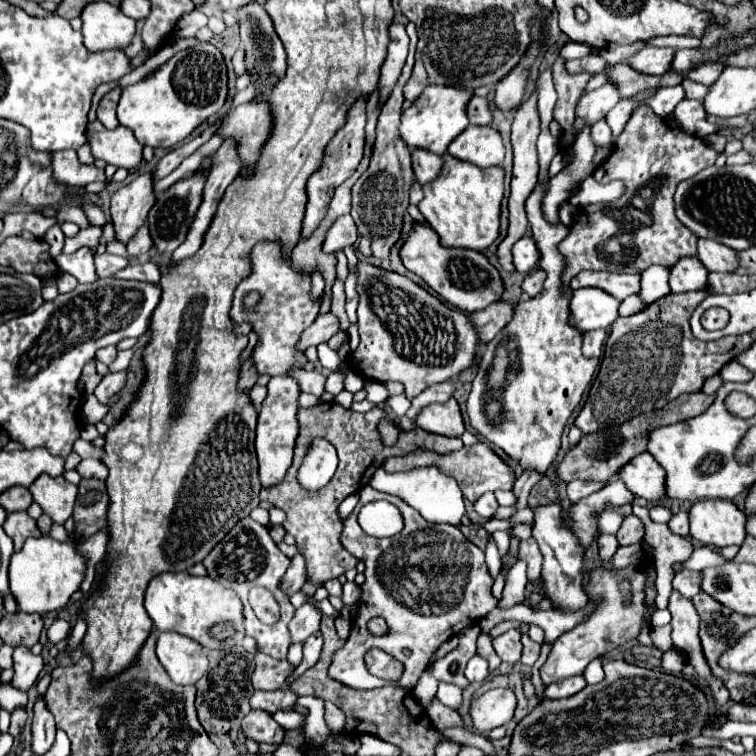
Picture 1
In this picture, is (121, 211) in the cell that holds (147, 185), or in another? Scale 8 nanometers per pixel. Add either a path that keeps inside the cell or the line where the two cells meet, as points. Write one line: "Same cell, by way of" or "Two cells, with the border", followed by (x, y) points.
Same cell, by way of (124, 197)

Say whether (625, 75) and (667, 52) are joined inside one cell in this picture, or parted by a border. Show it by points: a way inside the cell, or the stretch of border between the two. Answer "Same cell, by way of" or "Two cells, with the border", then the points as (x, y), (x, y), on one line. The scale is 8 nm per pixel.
Two cells, with the border (627, 62), (637, 72), (645, 73), (646, 75), (662, 76), (666, 73), (671, 72)

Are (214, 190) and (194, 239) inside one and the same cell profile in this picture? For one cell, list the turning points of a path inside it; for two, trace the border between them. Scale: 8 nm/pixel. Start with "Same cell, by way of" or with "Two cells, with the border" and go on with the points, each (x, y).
Same cell, by way of (204, 214)

